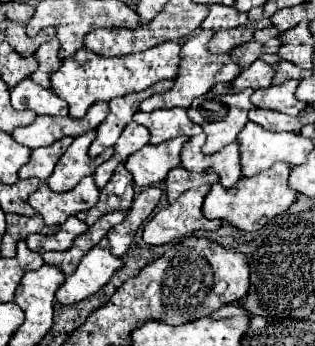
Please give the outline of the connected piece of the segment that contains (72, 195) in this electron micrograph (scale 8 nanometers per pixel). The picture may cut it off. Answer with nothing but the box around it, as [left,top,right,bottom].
[28,176,98,226]

